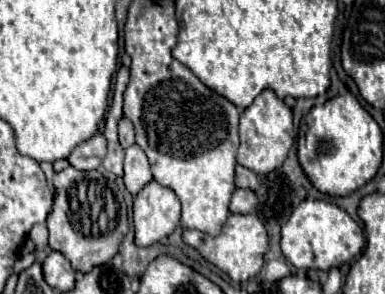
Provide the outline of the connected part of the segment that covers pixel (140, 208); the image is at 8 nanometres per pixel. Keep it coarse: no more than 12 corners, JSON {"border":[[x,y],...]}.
{"border":[[147,183],[133,203],[135,245],[149,247],[179,225],[173,191]]}

